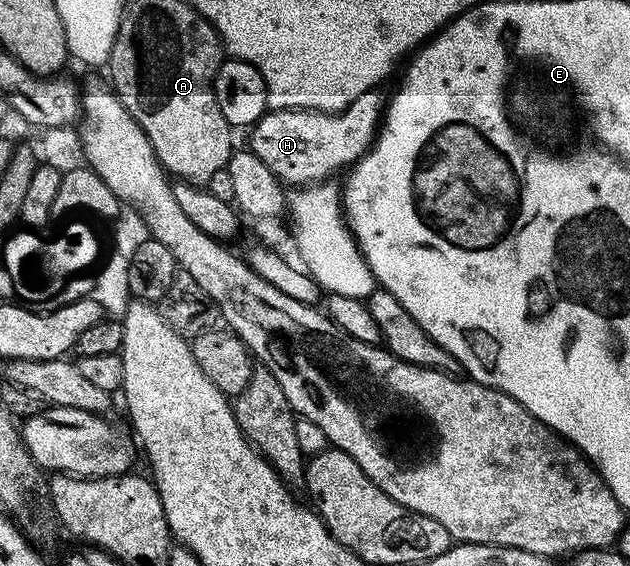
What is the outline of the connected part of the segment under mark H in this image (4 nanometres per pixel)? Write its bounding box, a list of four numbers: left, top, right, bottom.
[248,89,388,189]

